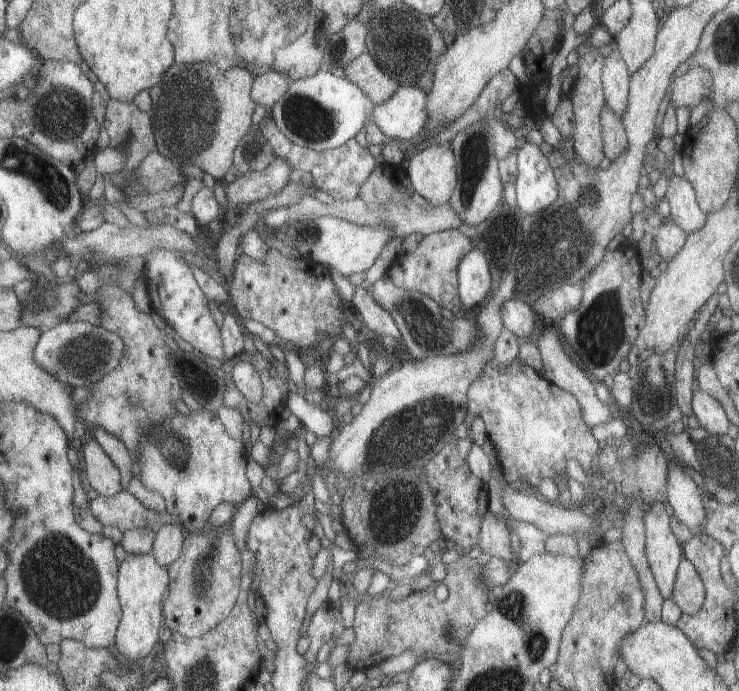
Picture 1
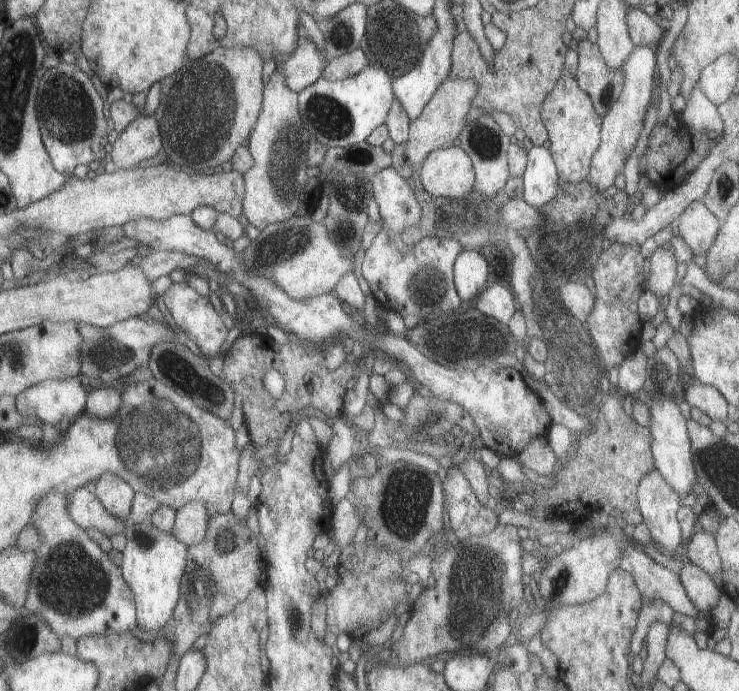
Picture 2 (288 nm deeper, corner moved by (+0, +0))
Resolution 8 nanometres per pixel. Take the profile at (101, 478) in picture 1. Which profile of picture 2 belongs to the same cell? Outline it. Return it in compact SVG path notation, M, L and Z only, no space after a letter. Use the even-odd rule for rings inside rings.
M107 474L107 476L103 476L101 482L97 482L95 494L101 498L101 502L107 506L107 510L111 510L111 514L115 514L119 520L129 524L133 506L137 500L135 486L131 486L129 482L125 482L123 478L119 478L115 474Z

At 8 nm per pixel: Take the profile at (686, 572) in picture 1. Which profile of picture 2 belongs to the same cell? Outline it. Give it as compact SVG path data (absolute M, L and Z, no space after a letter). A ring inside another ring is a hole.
M685 564L679 578L687 590L689 600L693 602L693 606L697 606L697 610L711 612L713 608L717 608L721 586L717 586L717 582L705 570L695 564Z

